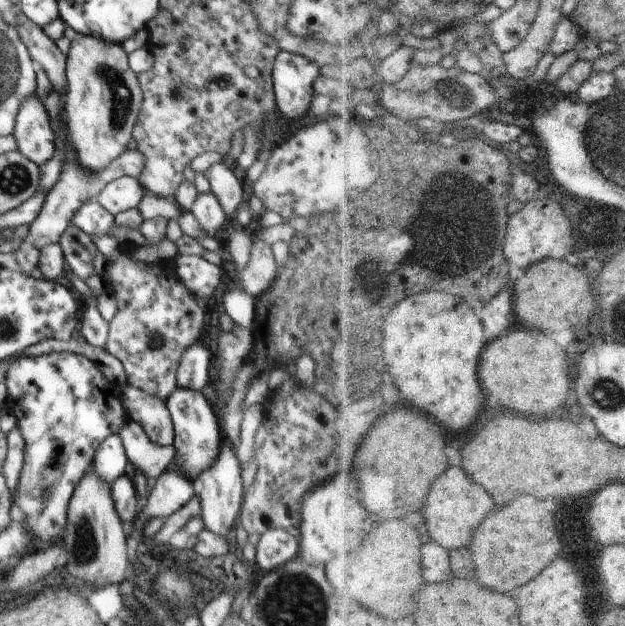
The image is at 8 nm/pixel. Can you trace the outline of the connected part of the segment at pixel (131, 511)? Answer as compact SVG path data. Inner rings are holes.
M131 472L123 475L119 475L112 483L111 497L113 497L113 503L115 503L115 509L121 517L123 525L129 526L131 521L138 513L137 489L135 489L134 479Z

